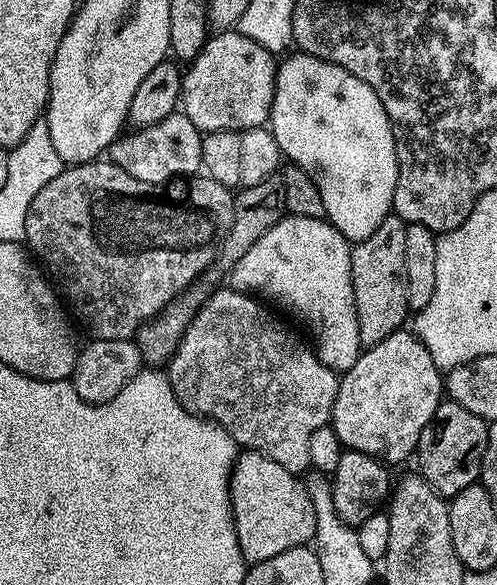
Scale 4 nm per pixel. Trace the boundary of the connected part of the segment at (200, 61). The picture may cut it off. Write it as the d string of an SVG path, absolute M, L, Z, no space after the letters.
M216 31L204 42L202 51L183 70L180 79L179 108L201 134L214 131L259 129L272 116L272 100L276 86L277 58L266 47L237 31Z

